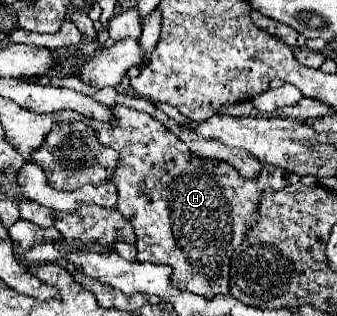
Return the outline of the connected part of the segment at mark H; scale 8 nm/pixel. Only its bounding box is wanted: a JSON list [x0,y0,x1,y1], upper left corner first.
[78,106,292,296]

